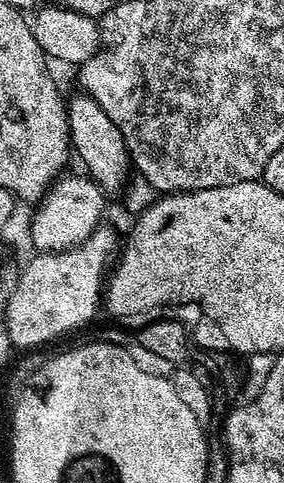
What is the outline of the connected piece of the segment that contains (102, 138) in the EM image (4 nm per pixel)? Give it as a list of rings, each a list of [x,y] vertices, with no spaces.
[[[77,94],[73,100],[67,101],[67,113],[71,151],[76,156],[80,155],[80,160],[84,163],[83,171],[104,191],[105,197],[119,197],[130,180],[130,157],[118,126],[110,122],[106,110],[102,110],[102,106],[94,102],[94,98],[83,94]]]

